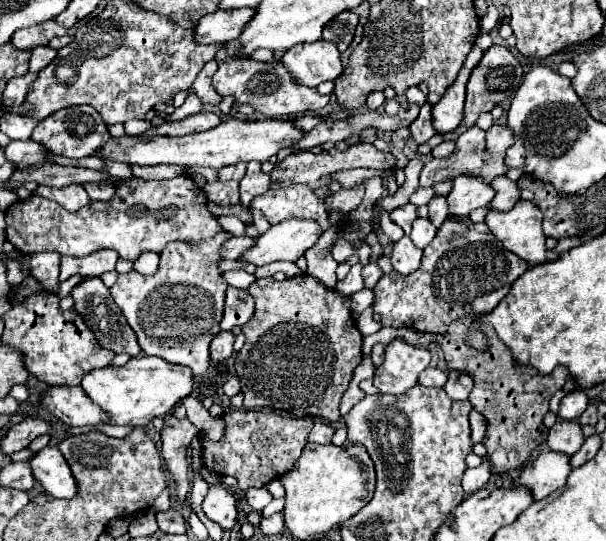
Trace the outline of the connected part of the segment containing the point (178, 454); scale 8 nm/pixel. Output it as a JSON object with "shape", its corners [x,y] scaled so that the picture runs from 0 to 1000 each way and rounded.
{"shape":[[[274,767],[271,782],[274,786],[264,797],[264,804],[267,804],[267,845],[271,845],[274,863],[281,867],[284,882],[287,882],[294,922],[304,926],[310,908],[314,908],[307,830],[310,830],[317,808],[327,800],[327,793],[307,771],[290,774],[287,767]]]}

